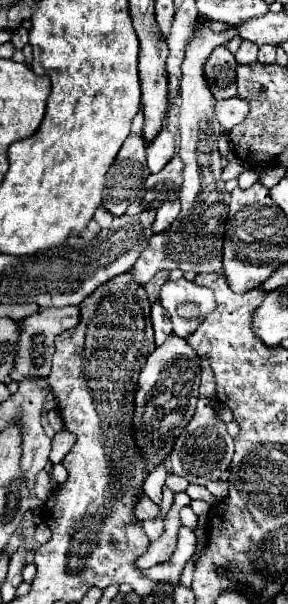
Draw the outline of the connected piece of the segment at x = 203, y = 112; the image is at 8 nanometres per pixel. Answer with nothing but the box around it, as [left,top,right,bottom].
[132,16,238,284]

